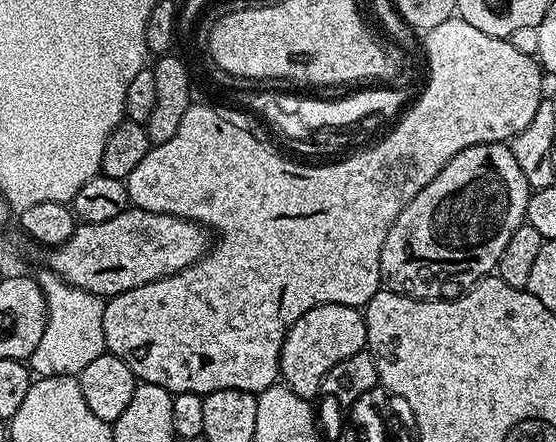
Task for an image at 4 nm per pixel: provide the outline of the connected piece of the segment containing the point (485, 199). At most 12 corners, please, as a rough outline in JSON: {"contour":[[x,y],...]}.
{"contour":[[474,144],[397,214],[382,283],[449,300],[498,269],[532,191]]}

